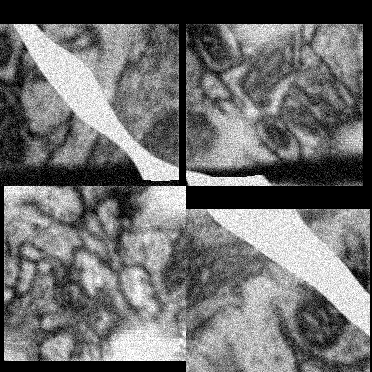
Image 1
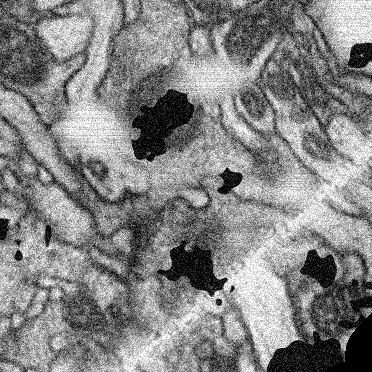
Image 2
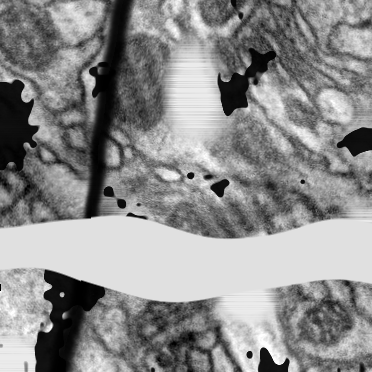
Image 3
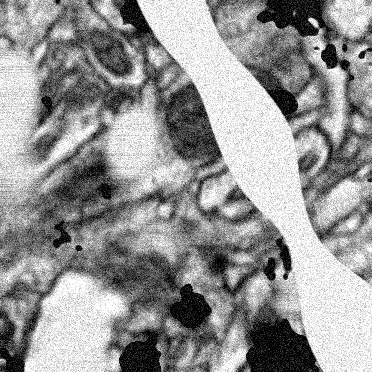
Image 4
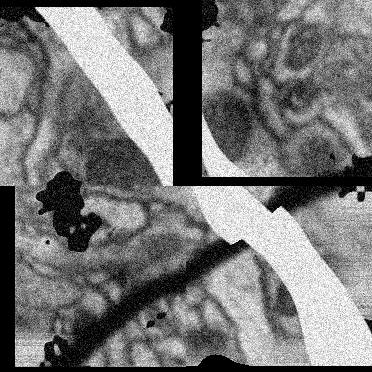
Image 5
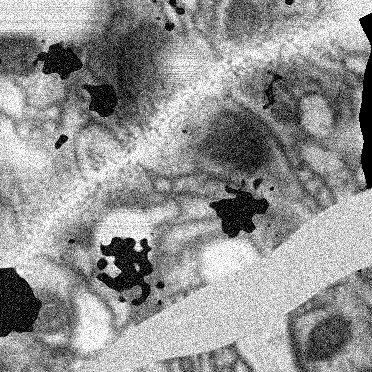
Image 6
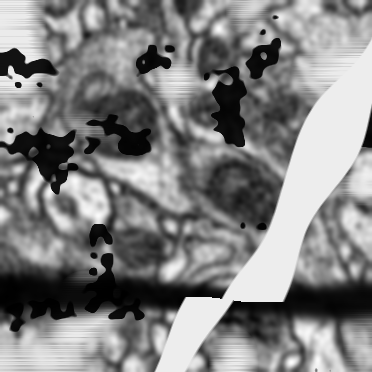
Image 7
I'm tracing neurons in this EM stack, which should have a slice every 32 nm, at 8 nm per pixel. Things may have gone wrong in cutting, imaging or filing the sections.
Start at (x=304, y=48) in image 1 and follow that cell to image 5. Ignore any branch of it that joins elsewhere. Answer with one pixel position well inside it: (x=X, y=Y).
(x=348, y=24)

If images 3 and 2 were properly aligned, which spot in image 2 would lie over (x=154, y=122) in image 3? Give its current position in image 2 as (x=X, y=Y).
(x=186, y=144)

